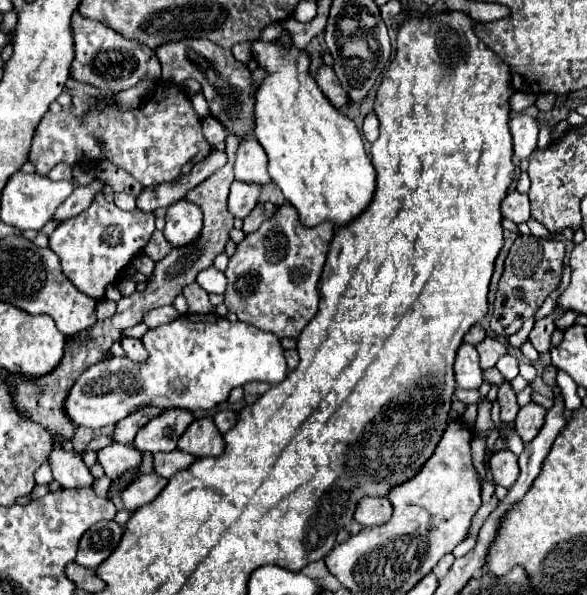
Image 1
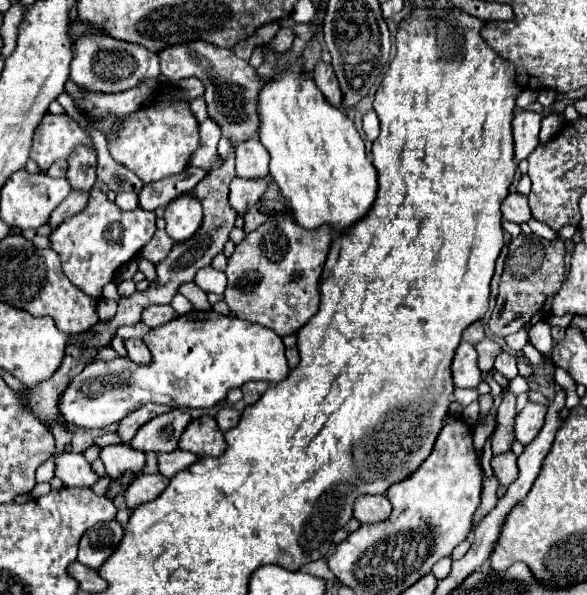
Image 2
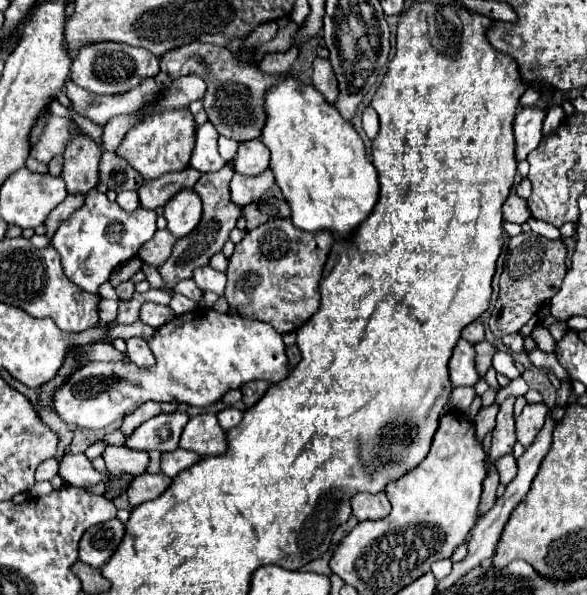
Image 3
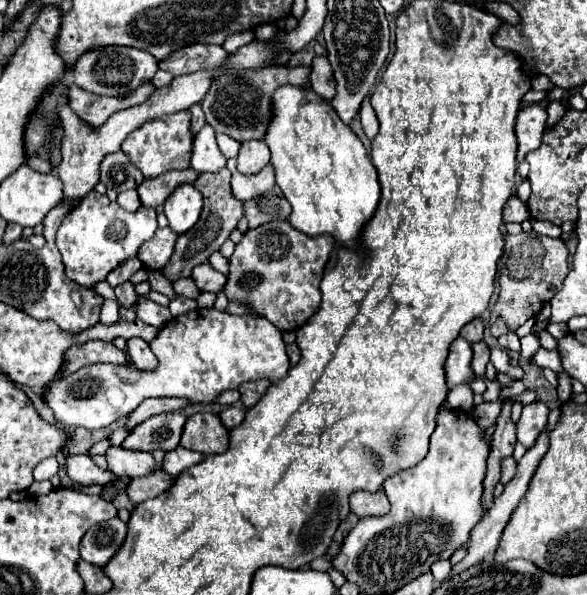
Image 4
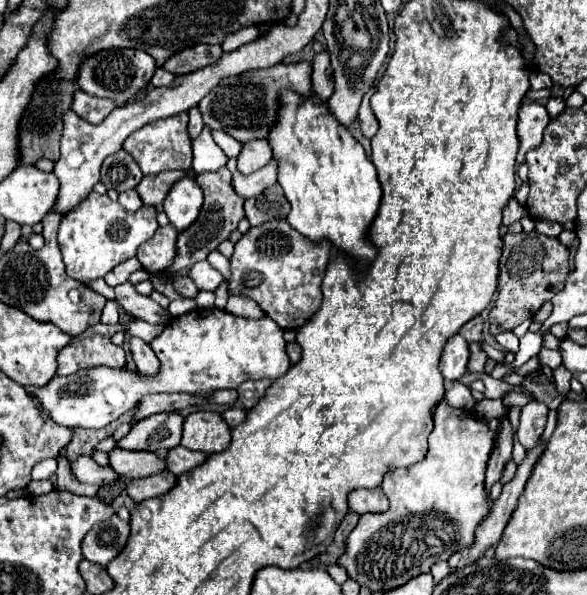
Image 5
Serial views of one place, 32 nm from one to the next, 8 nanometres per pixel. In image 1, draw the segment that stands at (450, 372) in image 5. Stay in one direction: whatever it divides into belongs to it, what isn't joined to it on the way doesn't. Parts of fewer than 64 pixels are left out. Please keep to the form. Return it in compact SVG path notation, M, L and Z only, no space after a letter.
M462 342L462 346L456 352L456 362L454 362L454 376L456 376L456 386L458 388L478 388L484 378L482 378L482 368L478 366L478 352L472 344Z

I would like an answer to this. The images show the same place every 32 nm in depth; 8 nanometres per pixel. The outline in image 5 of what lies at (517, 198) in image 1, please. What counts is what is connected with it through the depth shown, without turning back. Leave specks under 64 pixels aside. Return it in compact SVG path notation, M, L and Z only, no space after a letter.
M510 198L508 204L506 204L506 208L504 208L504 220L502 220L502 224L510 226L510 224L522 220L524 216L526 216L526 210L516 202L516 198Z

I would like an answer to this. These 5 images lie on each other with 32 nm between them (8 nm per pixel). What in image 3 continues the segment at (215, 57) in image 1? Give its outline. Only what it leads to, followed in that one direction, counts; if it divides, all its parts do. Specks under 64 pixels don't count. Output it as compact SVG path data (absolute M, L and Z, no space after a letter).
M192 42L190 46L184 48L176 48L174 52L166 52L164 58L160 58L160 70L170 74L172 78L176 76L186 76L186 74L200 74L200 76L208 76L208 92L204 96L204 110L208 114L208 122L214 124L214 128L222 134L228 136L236 142L246 142L246 140L254 140L260 138L262 128L266 124L266 112L264 112L264 96L266 92L276 86L280 80L284 80L284 76L288 74L266 74L256 66L246 66L240 64L236 60L236 54L232 54L226 48L214 46L214 44L202 44L202 42Z

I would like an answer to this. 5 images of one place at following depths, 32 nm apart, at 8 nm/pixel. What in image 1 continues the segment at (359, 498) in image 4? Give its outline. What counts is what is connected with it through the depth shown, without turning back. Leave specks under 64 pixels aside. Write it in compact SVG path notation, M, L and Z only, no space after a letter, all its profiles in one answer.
M366 496L358 502L354 518L362 524L362 526L376 526L376 524L384 524L388 522L392 516L392 504L386 496L382 498L372 498Z

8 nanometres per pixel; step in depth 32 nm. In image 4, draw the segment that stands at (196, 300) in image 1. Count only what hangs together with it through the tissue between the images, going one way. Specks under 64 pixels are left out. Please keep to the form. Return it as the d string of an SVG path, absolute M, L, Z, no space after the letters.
M178 278L174 282L174 290L176 290L176 294L182 294L186 298L198 298L198 294L200 294L200 290L196 288L192 278Z

